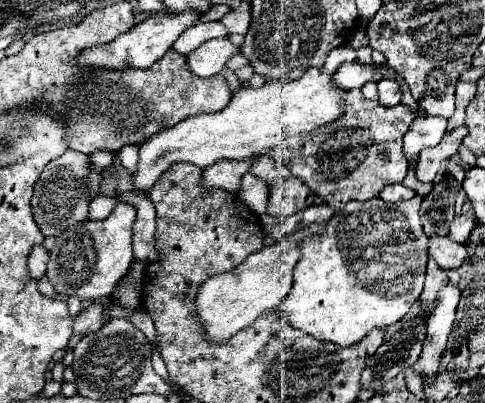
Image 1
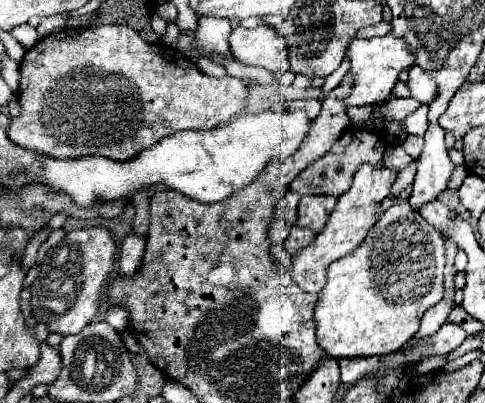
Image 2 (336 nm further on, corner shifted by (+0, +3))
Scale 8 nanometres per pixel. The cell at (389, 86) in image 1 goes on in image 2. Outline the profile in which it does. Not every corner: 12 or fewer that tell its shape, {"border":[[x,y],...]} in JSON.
{"border":[[420,67],[410,69],[408,89],[420,103],[436,99],[436,83]]}

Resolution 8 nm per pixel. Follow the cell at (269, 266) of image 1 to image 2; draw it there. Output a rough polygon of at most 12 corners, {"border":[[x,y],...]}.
{"border":[[360,165],[314,243],[292,255],[308,293],[378,223],[398,171]]}

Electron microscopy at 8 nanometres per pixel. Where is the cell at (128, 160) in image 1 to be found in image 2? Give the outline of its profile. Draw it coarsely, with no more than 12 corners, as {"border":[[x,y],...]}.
{"border":[[118,306],[106,313],[105,322],[119,332],[128,329],[128,311]]}

